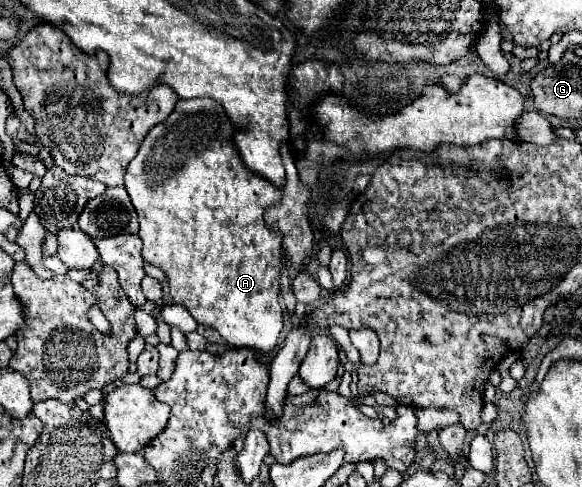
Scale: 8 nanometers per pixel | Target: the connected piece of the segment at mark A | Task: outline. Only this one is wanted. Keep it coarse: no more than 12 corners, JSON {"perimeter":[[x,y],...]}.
{"perimeter":[[211,97],[125,173],[143,259],[229,345],[283,327],[281,189]]}

